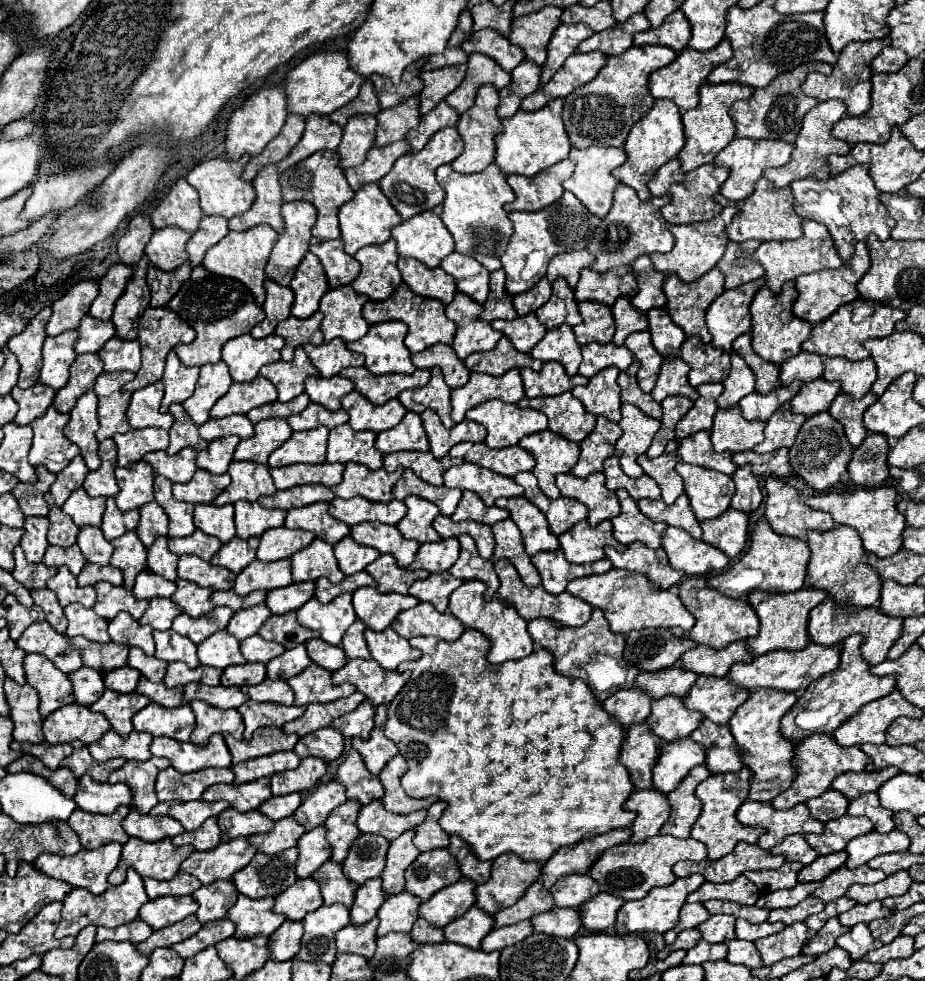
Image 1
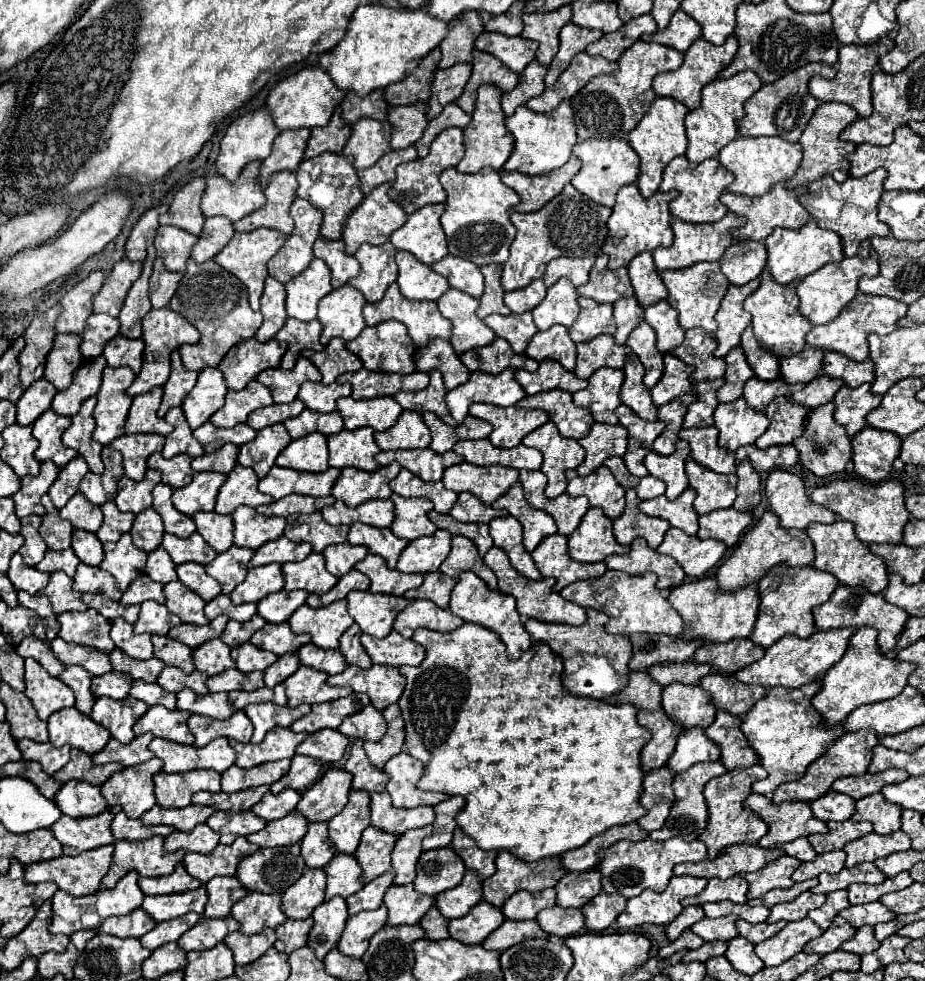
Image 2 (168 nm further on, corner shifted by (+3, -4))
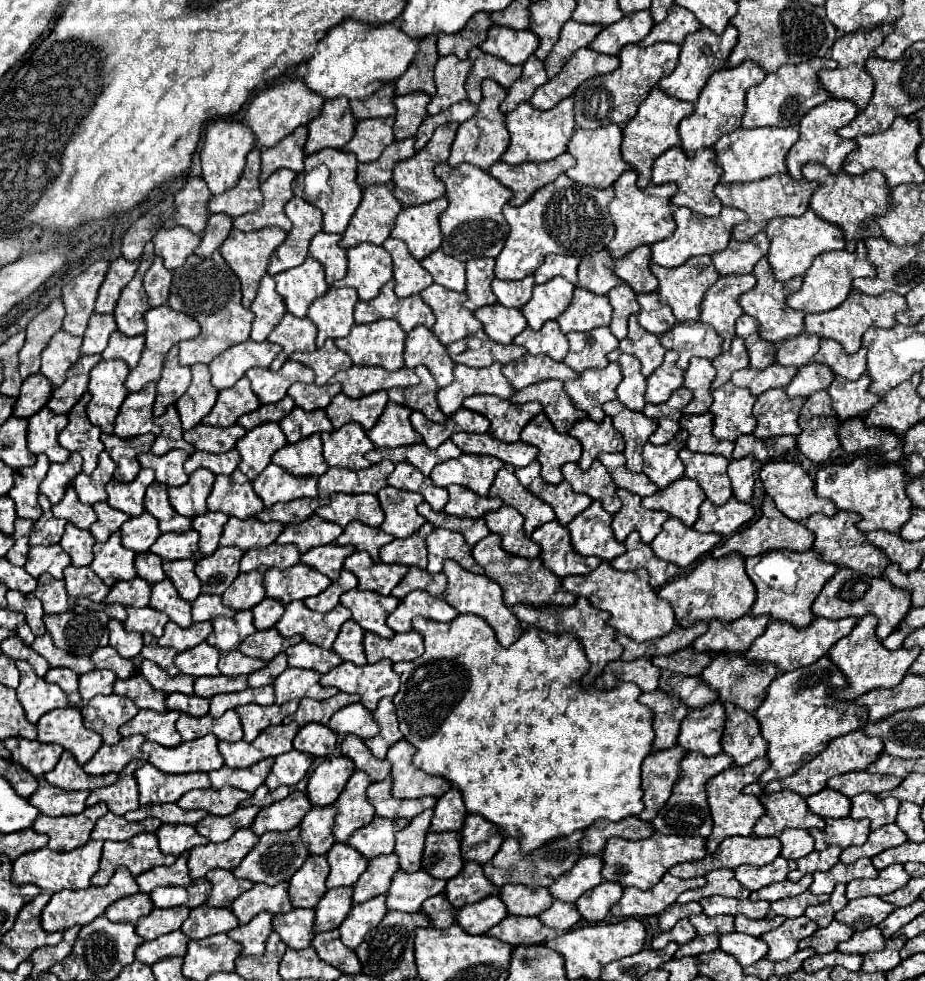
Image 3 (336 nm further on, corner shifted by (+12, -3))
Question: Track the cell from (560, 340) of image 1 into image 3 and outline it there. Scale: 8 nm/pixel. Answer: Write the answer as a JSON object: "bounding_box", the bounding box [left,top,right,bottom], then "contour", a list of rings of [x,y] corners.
{"bounding_box":[514,321,568,361],"contour":[[[556,321],[544,323],[542,329],[538,329],[538,331],[526,327],[520,335],[514,337],[514,343],[526,347],[530,355],[544,353],[544,355],[552,357],[554,361],[562,361],[568,353],[568,339],[560,331]]]}

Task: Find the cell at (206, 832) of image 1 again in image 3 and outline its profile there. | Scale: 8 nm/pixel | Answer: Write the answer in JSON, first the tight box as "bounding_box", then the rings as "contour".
{"bounding_box":[156,825,208,855],"contour":[[[162,825],[156,831],[158,845],[162,853],[172,853],[180,855],[184,851],[190,851],[198,845],[206,845],[208,839],[198,835],[194,825]]]}

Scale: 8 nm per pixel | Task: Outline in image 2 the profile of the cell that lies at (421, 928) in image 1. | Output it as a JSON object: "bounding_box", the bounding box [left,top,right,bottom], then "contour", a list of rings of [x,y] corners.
{"bounding_box":[419,906,449,940],"contour":[[[433,906],[419,922],[423,926],[423,930],[427,932],[427,938],[429,940],[443,940],[445,936],[449,936],[449,920],[445,916],[439,914],[439,910]]]}

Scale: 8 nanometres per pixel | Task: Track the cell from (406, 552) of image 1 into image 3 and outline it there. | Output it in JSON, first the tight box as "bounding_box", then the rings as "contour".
{"bounding_box":[336,521,394,563],"contour":[[[358,521],[356,523],[348,523],[344,527],[344,531],[342,531],[342,535],[336,539],[338,545],[354,545],[358,551],[370,553],[374,563],[380,561],[378,553],[390,541],[394,541],[394,537],[384,533],[380,527],[378,529],[376,527],[368,527],[368,525],[358,523]]]}

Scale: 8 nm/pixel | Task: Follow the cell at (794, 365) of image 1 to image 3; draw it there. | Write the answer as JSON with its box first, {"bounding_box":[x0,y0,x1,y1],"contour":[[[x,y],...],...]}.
{"bounding_box":[776,335,820,369],"contour":[[[798,335],[794,339],[788,339],[786,343],[780,345],[778,353],[776,353],[776,363],[782,367],[796,367],[802,369],[804,365],[808,365],[814,357],[814,353],[818,351],[818,343],[820,339],[816,335]]]}

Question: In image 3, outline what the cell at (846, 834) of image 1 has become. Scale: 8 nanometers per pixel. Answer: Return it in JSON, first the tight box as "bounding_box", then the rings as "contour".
{"bounding_box":[810,819,870,851],"contour":[[[826,819],[826,827],[820,829],[810,829],[810,835],[816,841],[816,851],[822,851],[830,845],[838,845],[842,849],[850,845],[864,845],[868,831],[870,831],[870,821],[868,819]]]}

